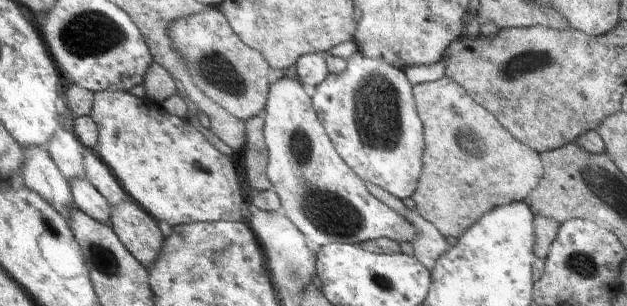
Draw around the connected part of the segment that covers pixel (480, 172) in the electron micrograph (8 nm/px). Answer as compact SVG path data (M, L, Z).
M446 76L437 81L420 83L413 86L413 98L423 122L425 146L422 175L411 197L416 204L416 212L431 222L442 236L460 238L486 212L511 202L526 201L527 196L538 188L544 174L539 153L510 136L494 115L474 102L459 83Z

